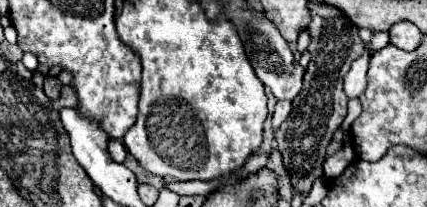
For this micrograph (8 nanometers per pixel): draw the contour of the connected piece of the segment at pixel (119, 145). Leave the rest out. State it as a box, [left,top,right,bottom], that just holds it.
[108,139,128,163]

